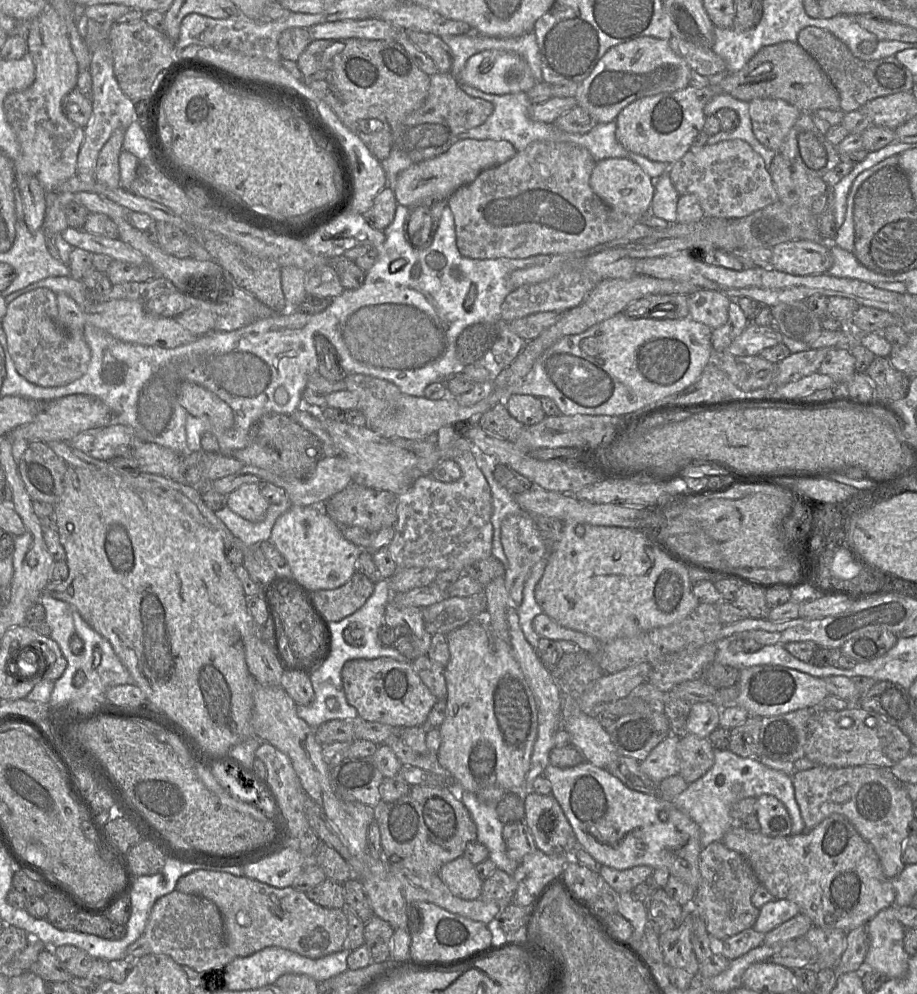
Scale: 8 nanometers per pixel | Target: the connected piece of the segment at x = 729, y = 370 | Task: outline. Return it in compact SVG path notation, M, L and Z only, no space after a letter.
M712 349L711 363L717 364L717 366L719 368L721 368L726 373L726 375L728 376L730 381L735 386L737 386L738 388L740 388L743 391L766 388L767 386L769 386L772 383L774 377L777 374L777 363L769 362L769 361L761 358L759 355L756 355L756 356L734 356L734 355L729 354L728 352L713 355L713 349Z

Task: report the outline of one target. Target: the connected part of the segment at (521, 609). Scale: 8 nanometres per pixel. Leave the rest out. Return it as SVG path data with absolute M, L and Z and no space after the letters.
M547 555L538 561L532 568L530 575L525 581L523 588L523 599L521 605L516 607L519 625L526 640L537 651L540 636L533 628L533 619L543 612L535 599L534 590L537 583L543 576L547 565Z

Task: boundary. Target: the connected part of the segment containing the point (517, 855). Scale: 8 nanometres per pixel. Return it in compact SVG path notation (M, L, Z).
M524 821L504 824L502 834L507 855L512 861L521 863L527 854L537 849L534 837Z

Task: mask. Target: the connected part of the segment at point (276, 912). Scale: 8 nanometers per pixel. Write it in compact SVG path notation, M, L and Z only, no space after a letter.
M195 870L182 876L176 890L212 901L219 909L225 942L236 957L250 956L266 947L280 947L318 959L345 949L348 921L342 909L315 904L292 886L275 888L246 876L212 870Z

